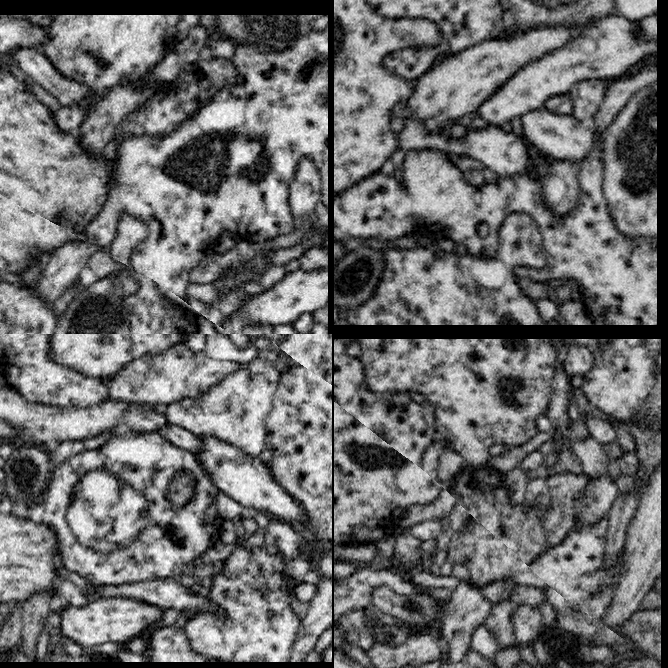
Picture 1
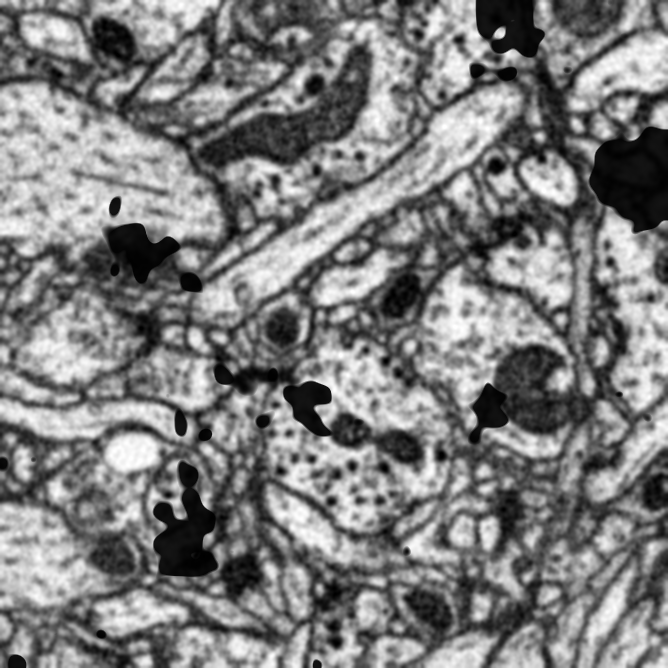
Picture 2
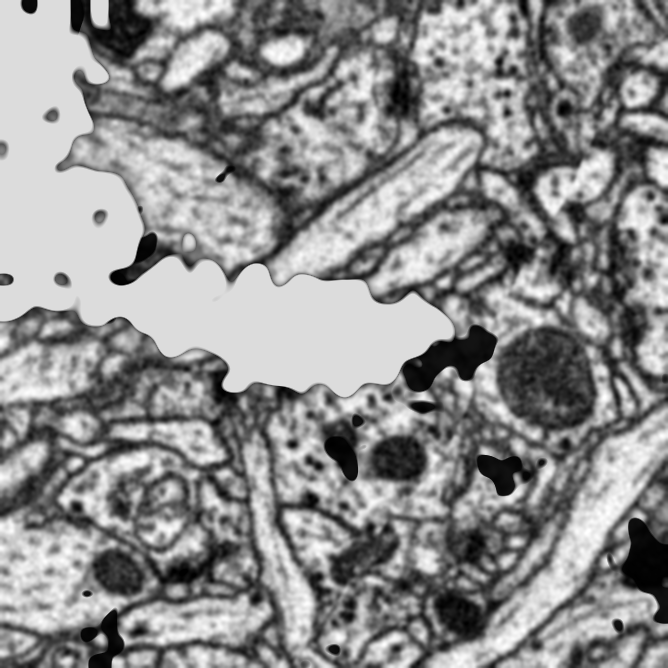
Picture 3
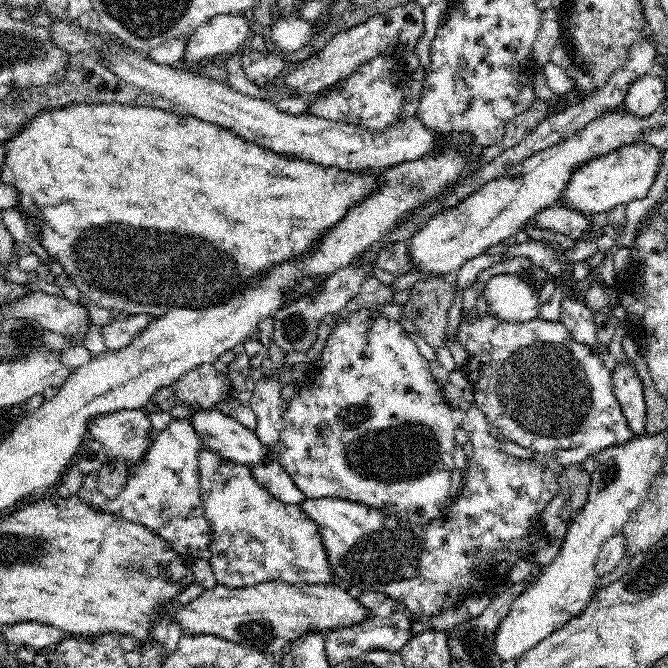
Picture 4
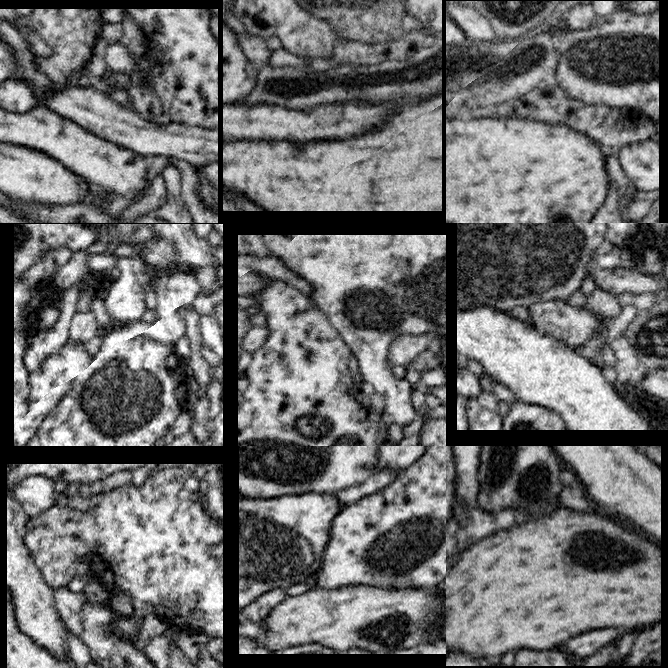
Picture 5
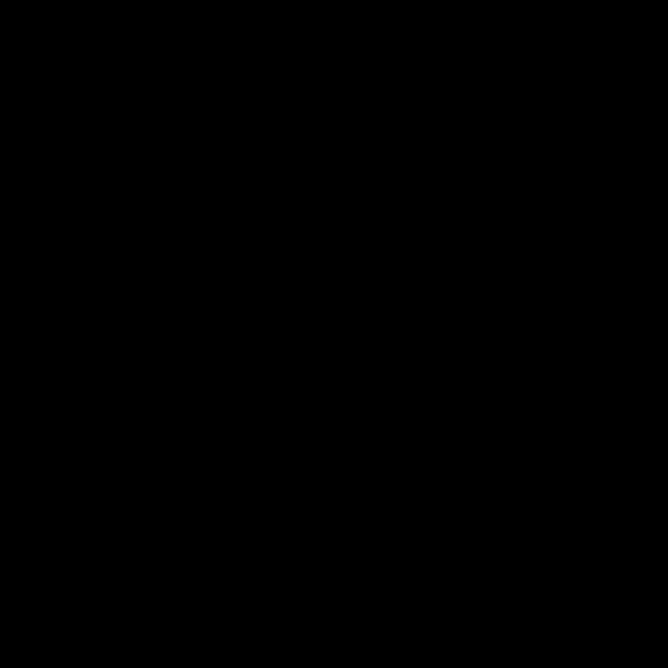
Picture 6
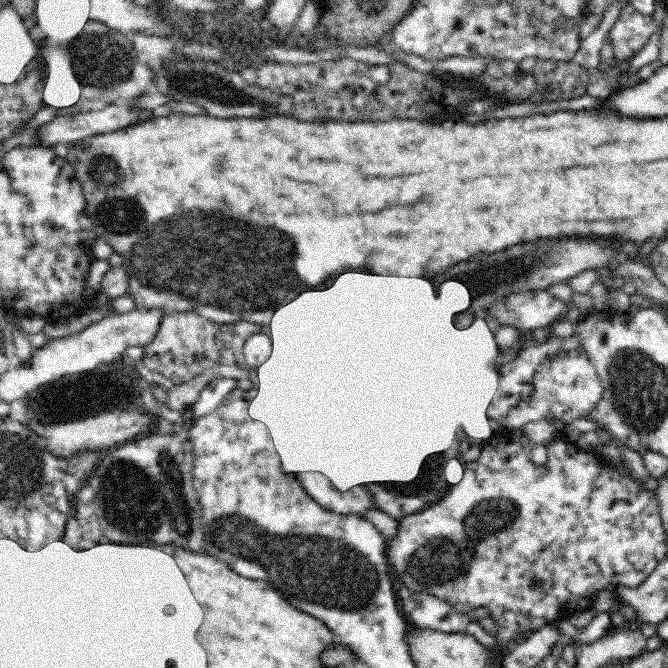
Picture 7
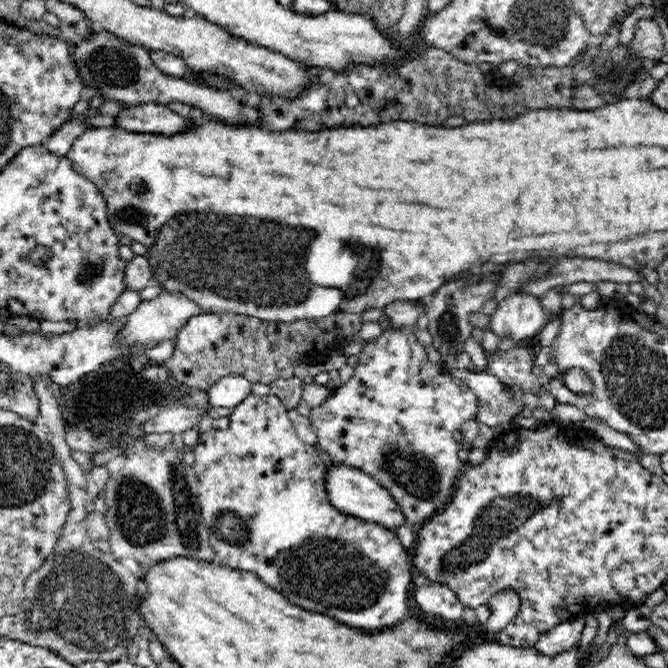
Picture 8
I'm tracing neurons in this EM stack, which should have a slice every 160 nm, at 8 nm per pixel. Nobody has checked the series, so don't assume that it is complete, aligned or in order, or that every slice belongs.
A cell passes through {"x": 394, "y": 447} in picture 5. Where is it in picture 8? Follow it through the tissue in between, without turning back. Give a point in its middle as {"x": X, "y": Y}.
{"x": 355, "y": 493}

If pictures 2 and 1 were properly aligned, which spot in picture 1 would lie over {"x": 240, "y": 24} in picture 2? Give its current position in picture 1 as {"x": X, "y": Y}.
{"x": 222, "y": 29}

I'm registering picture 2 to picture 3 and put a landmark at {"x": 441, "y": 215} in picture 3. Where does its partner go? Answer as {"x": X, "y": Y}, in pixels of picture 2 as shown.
{"x": 448, "y": 204}

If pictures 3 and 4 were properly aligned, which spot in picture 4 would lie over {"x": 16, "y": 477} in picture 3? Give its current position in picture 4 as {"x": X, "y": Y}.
{"x": 23, "y": 466}

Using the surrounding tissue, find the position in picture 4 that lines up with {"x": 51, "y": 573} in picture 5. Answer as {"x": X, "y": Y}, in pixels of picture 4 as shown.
{"x": 613, "y": 548}

